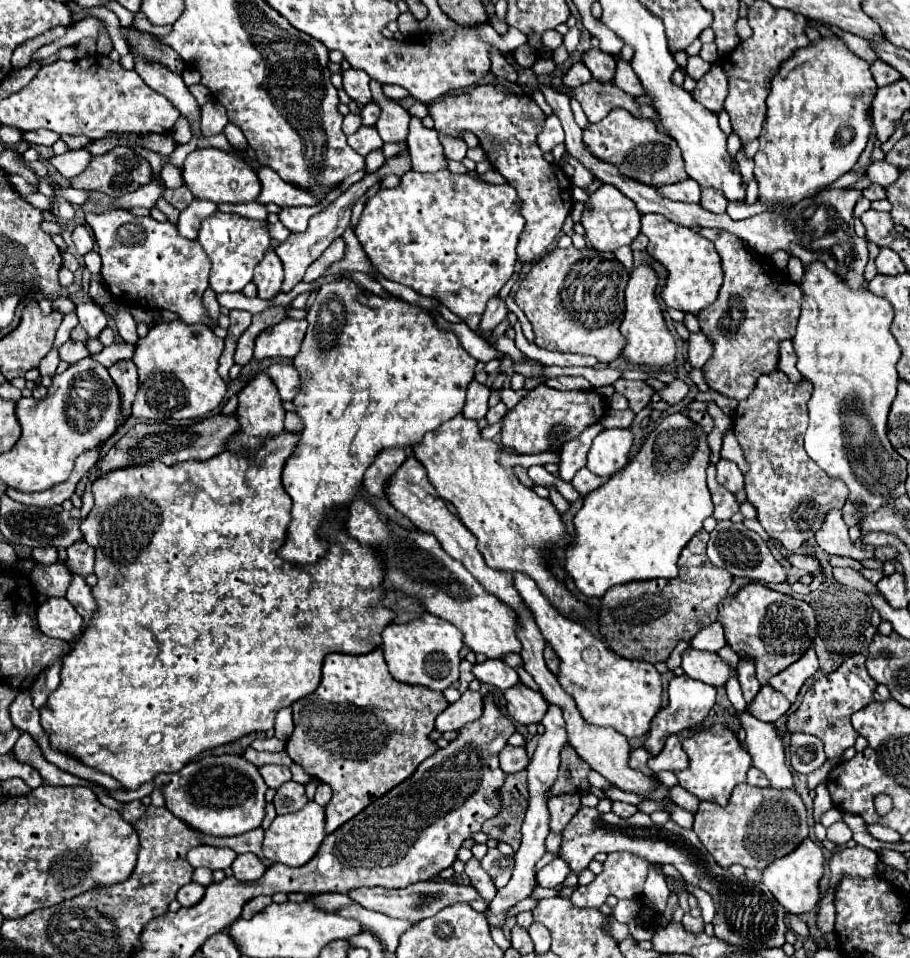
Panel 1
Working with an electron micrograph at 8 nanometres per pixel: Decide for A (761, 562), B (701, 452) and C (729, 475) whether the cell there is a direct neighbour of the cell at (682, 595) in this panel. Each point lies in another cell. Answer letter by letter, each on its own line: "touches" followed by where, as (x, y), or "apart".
A: touches (712, 562)
B: touches (660, 577)
C: apart

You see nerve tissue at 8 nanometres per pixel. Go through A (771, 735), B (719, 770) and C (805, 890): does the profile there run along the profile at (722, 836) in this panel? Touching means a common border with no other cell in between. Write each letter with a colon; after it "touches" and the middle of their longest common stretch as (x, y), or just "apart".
A: touches (780, 789)
B: touches (728, 799)
C: touches (786, 855)

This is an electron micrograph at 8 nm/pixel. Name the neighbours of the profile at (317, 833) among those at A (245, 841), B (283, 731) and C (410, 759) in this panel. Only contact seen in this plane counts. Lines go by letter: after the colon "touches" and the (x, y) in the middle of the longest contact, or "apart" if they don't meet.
A: touches (262, 849)
B: apart
C: touches (324, 821)

